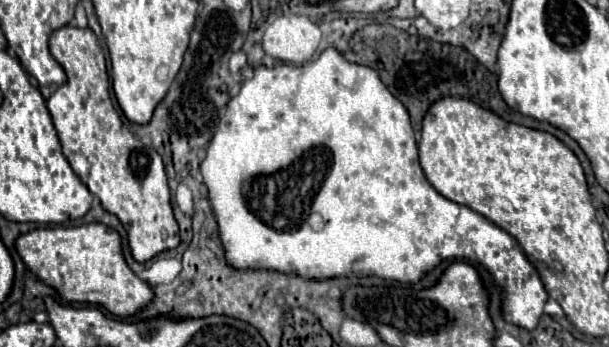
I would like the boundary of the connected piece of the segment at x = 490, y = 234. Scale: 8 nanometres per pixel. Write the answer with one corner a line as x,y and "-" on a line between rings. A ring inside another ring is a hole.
325,48
321,56
313,62
307,62
303,66
293,66
293,64
277,64
273,68
267,66
257,66
253,70
253,76
249,80
243,80
241,90
237,96
233,96
227,104
227,110
223,118
219,120
219,130
215,130
207,154
201,162
201,174
203,182
209,190
207,198
213,208
213,216
217,220
217,232
219,240
225,252
225,262
237,270
275,270
283,274
299,274
301,278
351,278
351,276
379,276
385,280
395,280
395,282
409,282
417,284
419,278
427,272
431,272
435,266
439,266
443,260
469,260
475,264
481,264
487,268
495,282
503,288
505,292
505,302
503,302
503,312
505,320
513,322
521,328
533,330
543,314
543,306
547,302
547,290
541,282
541,276
537,268
525,258
523,250
515,242
511,234
507,234
503,228
487,220
485,216
477,214
475,210
455,204
447,198
443,198
425,178
421,166
419,166
419,154
417,154
417,142
415,134
411,128
411,120
407,114
407,108
387,90
387,86
381,82
379,74
371,70
369,66
353,64
347,62
335,48
-
311,214
319,214
323,218
323,228
313,230
309,224

